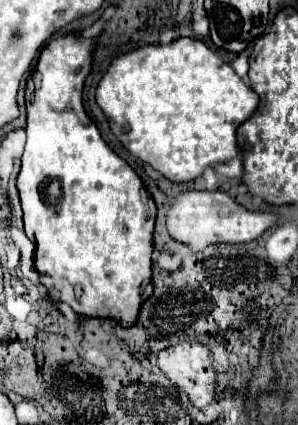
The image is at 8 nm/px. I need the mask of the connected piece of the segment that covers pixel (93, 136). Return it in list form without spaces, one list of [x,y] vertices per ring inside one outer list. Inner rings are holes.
[[[68,33],[50,41],[40,53],[32,75],[34,95],[28,103],[26,149],[18,175],[18,191],[24,209],[26,235],[40,249],[34,253],[36,269],[42,285],[52,297],[68,303],[84,317],[110,317],[122,325],[132,325],[140,305],[152,295],[152,231],[156,219],[156,203],[146,191],[136,171],[120,159],[100,137],[100,131],[84,111],[82,89],[84,79],[92,69],[96,37],[82,39],[80,33]]]

